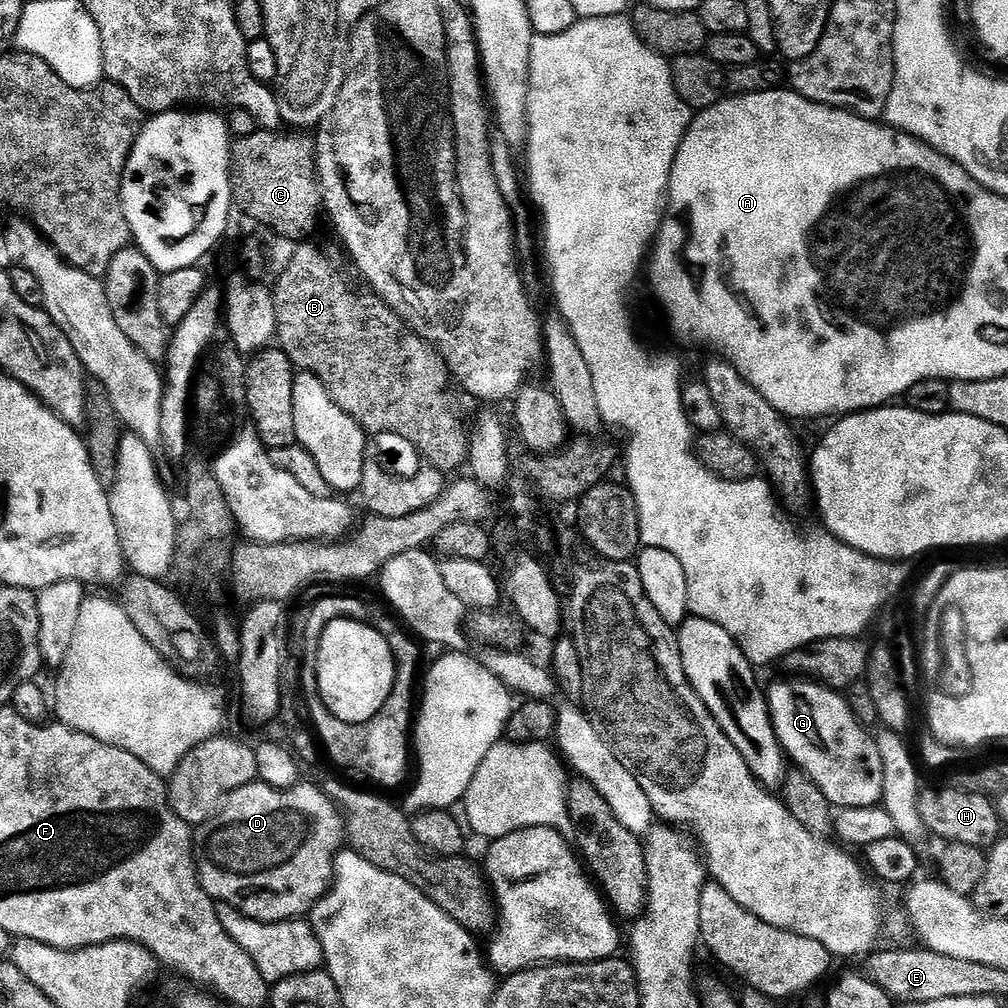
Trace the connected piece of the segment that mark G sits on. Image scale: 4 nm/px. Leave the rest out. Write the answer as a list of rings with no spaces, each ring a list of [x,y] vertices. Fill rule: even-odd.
[[[792,678],[796,680],[780,680],[777,684],[767,685],[766,695],[768,697],[768,713],[772,715],[772,725],[776,731],[778,742],[784,748],[784,755],[790,761],[793,760],[795,767],[803,772],[805,776],[809,776],[814,783],[822,790],[822,794],[826,794],[826,798],[837,809],[842,808],[875,808],[884,799],[884,787],[882,786],[882,754],[878,754],[878,746],[876,745],[873,733],[865,725],[857,720],[856,715],[852,713],[852,705],[839,691],[826,688],[823,684],[811,678]]]

